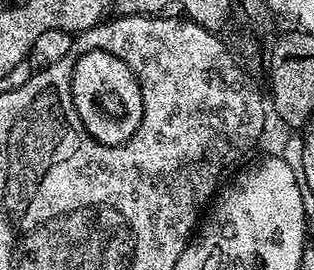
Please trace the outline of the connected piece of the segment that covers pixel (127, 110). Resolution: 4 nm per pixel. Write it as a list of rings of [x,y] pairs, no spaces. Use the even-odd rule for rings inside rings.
[[[104,50],[83,53],[75,59],[71,95],[91,138],[103,146],[121,146],[130,140],[144,115],[139,78],[120,57]]]

